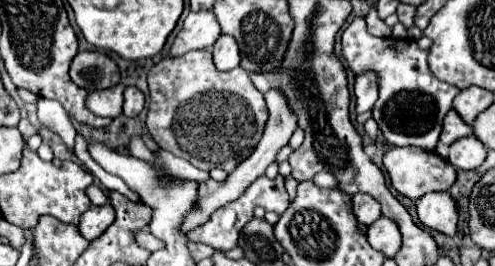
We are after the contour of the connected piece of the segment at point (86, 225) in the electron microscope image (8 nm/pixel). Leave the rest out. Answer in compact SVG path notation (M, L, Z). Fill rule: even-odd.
M101 205L101 207L91 207L81 215L81 223L79 223L79 231L81 235L87 237L87 241L97 239L111 223L115 221L115 211L113 207Z

